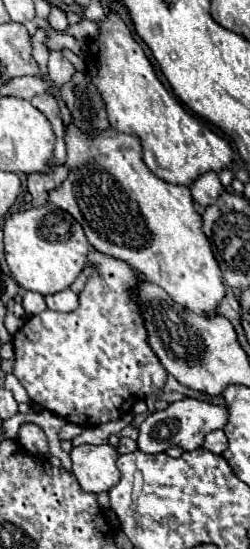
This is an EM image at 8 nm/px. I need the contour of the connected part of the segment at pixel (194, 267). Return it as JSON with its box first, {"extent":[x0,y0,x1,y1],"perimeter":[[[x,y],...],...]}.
{"extent":[49,123,227,315],"perimeter":[[[69,123],[65,129],[65,145],[65,167],[69,169],[69,175],[59,187],[49,191],[49,203],[67,211],[83,227],[91,247],[109,257],[125,261],[143,273],[145,279],[165,289],[167,295],[181,307],[187,307],[199,315],[213,315],[227,291],[209,241],[201,231],[201,215],[193,209],[189,189],[185,185],[167,183],[149,171],[143,161],[143,149],[137,135],[125,135],[115,129],[105,129],[91,135],[89,131],[79,129],[75,123]]]}

